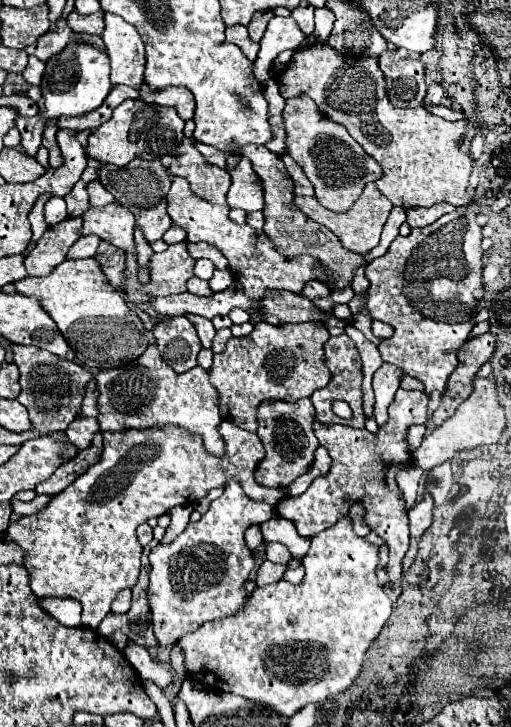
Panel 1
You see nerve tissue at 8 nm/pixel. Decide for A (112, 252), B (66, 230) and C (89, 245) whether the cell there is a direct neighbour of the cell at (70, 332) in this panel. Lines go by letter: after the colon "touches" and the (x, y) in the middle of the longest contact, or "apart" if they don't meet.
A: touches (107, 276)
B: touches (47, 274)
C: touches (80, 258)

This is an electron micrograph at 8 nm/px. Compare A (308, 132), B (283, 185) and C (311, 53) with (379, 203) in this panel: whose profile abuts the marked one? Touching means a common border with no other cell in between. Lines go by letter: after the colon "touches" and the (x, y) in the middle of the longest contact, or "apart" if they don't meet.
A: touches (349, 208)
B: touches (325, 226)
C: touches (383, 193)

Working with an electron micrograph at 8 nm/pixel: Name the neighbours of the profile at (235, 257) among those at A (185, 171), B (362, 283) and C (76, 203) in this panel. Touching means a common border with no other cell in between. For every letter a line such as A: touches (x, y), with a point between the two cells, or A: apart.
A: touches (196, 193)
B: touches (353, 288)
C: touches (167, 201)

